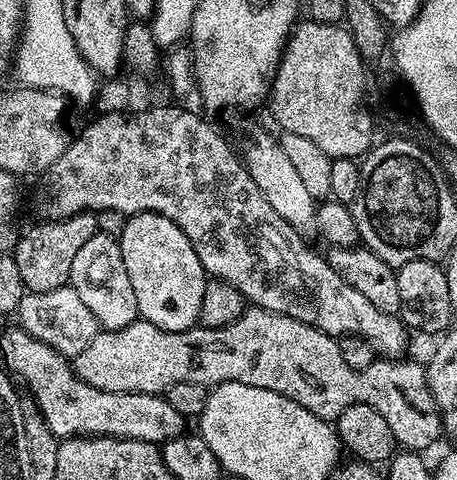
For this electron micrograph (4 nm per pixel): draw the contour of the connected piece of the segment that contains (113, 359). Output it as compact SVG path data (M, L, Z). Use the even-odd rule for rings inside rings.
M244 308L241 316L233 323L216 329L196 327L185 331L165 331L153 327L153 323L137 319L120 329L101 331L73 358L75 376L101 391L114 393L157 393L166 394L173 383L201 383L208 387L236 381L252 384L253 387L268 388L279 392L315 416L334 422L350 405L368 405L381 411L389 431L393 431L396 442L407 451L423 451L426 445L441 437L441 414L427 386L427 370L422 364L408 359L376 359L369 367L354 369L341 359L339 342L336 338L301 323L292 317L274 313L268 309Z

